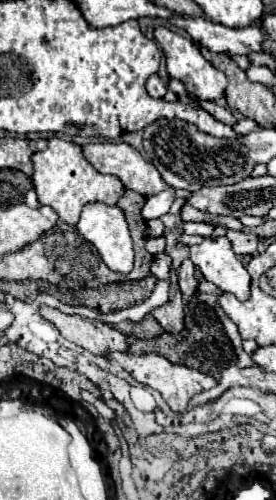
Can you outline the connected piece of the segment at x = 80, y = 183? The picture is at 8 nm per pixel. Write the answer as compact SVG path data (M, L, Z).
M52 137L48 141L48 149L34 153L32 161L34 161L32 181L34 181L34 189L38 193L40 203L52 207L58 213L60 221L64 221L68 225L78 223L80 211L86 203L100 201L100 203L106 203L106 205L116 205L118 197L122 197L122 193L124 193L122 181L114 175L98 173L86 161L86 157L82 153L82 147L72 143L72 141Z

